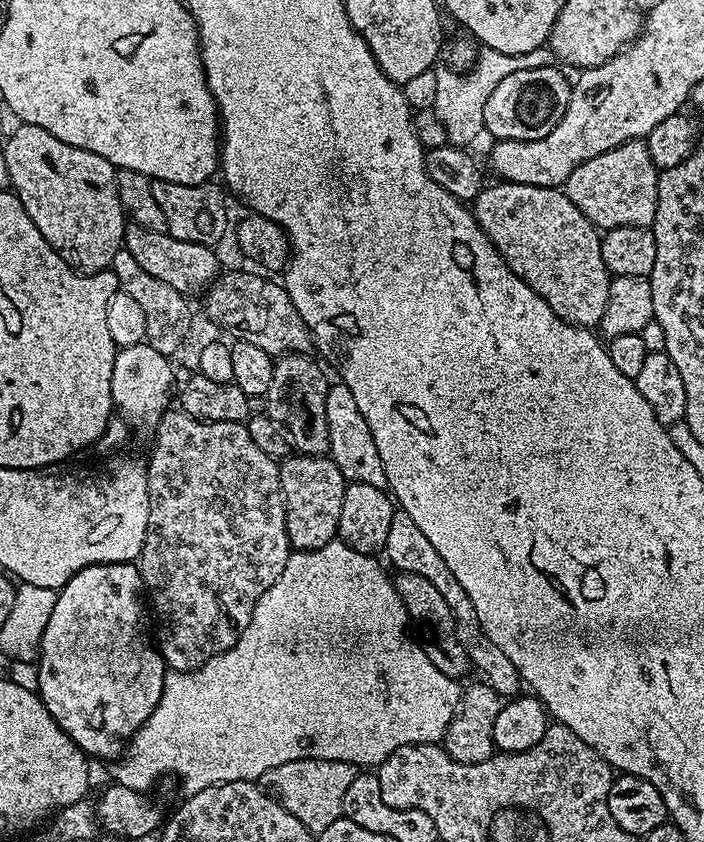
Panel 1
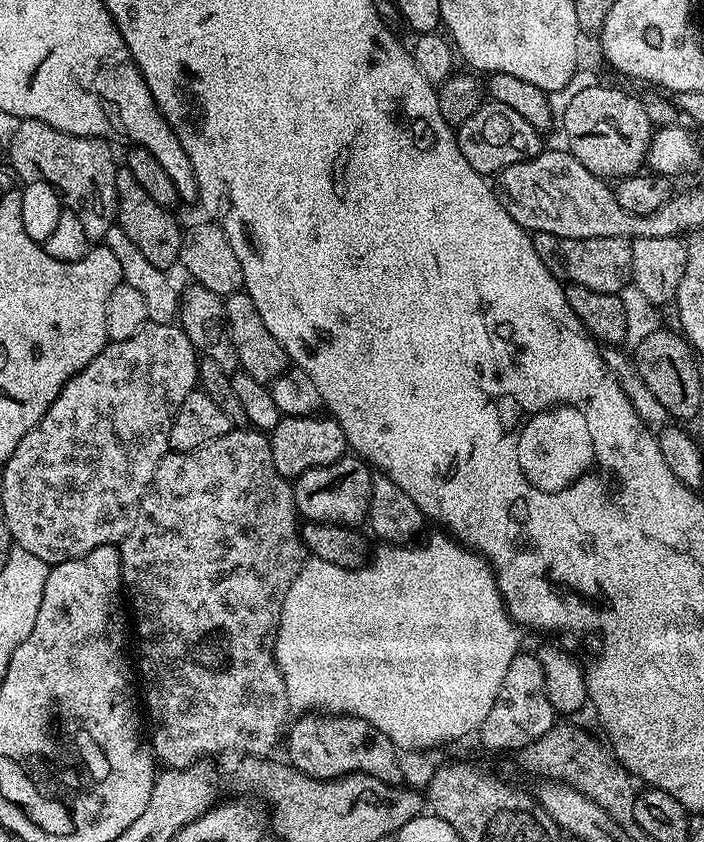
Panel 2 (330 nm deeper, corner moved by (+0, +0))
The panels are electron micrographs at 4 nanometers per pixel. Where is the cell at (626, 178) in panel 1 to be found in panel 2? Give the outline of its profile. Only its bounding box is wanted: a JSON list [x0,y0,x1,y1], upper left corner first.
[562,82,654,178]

